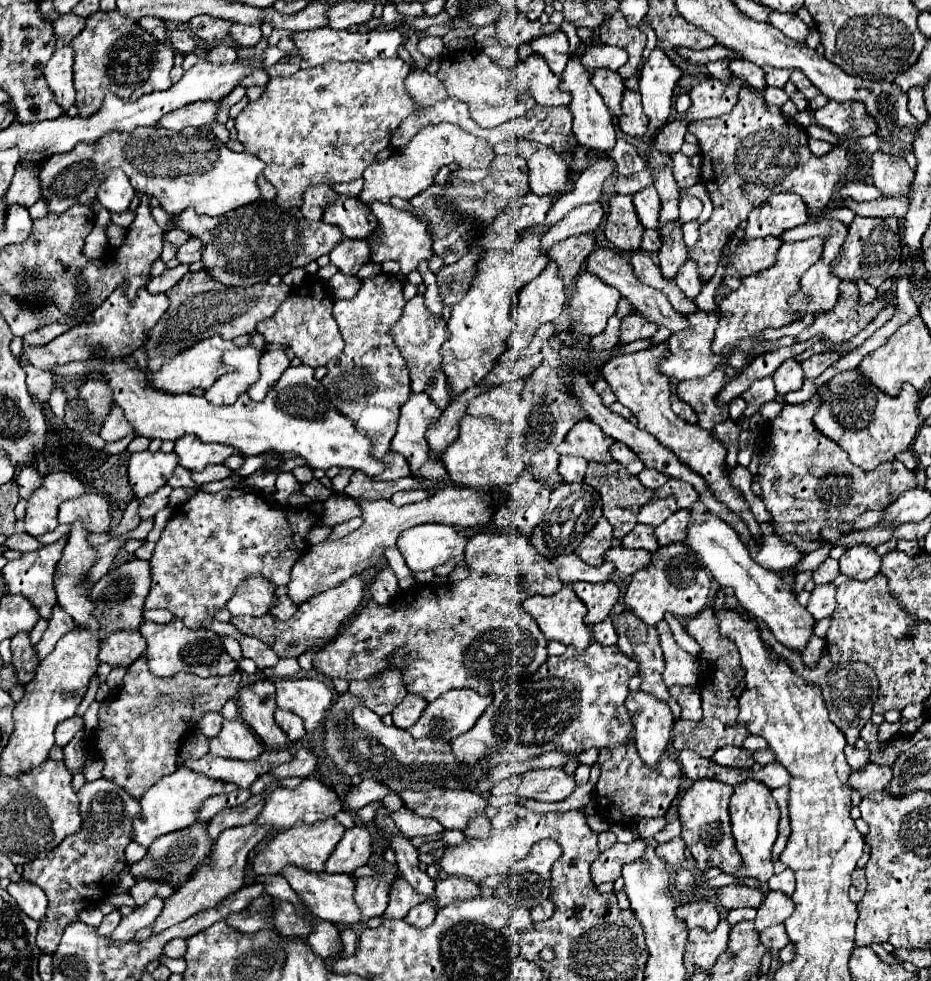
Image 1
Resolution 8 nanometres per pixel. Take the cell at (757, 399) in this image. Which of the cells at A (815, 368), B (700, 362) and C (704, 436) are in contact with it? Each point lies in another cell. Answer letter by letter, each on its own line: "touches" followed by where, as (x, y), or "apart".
A: apart
B: apart
C: apart

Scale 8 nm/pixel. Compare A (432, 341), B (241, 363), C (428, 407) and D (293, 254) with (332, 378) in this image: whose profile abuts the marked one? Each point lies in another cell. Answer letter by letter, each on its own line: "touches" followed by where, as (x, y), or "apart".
A: touches (398, 347)
B: apart
C: touches (398, 420)
D: apart

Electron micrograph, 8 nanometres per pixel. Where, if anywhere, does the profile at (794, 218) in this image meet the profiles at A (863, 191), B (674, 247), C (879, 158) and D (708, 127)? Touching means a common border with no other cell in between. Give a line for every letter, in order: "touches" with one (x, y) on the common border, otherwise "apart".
A: apart
B: apart
C: apart
D: touches (779, 193)

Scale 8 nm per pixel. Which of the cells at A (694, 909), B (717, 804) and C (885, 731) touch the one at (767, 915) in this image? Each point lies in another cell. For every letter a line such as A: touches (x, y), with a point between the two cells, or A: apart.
A: apart
B: apart
C: apart

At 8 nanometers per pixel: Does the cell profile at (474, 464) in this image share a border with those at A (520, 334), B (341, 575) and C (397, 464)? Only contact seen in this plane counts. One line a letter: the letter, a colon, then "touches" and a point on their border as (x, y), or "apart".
A: apart
B: touches (466, 486)
C: apart

